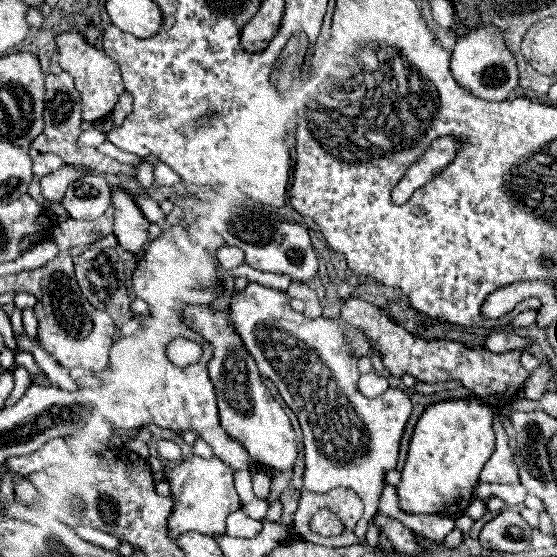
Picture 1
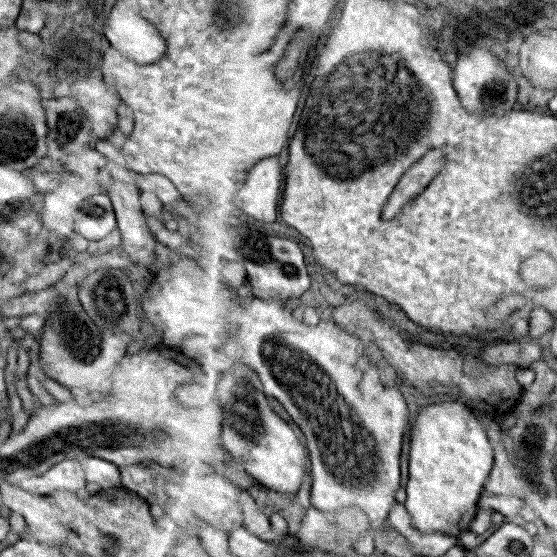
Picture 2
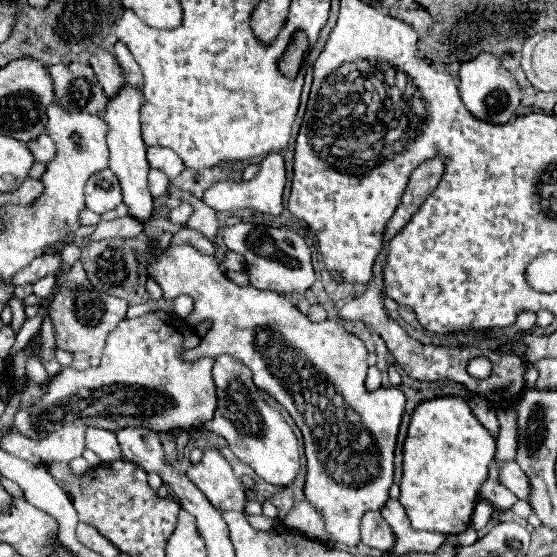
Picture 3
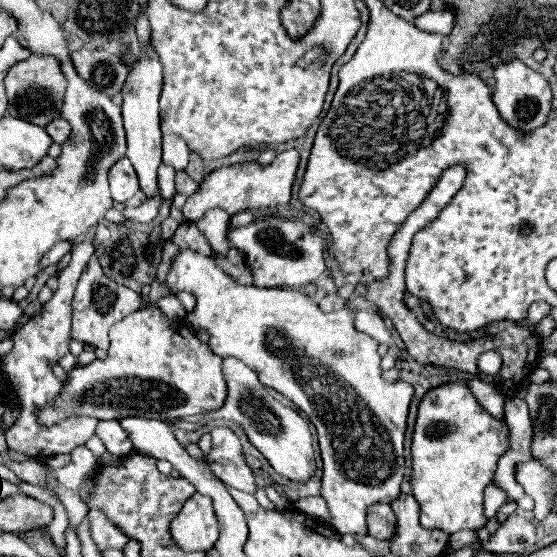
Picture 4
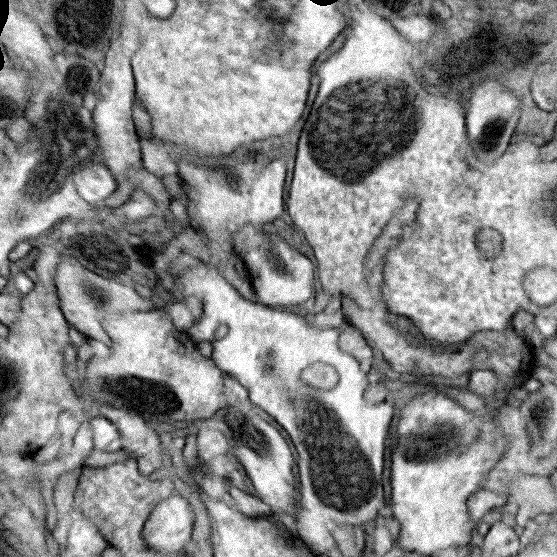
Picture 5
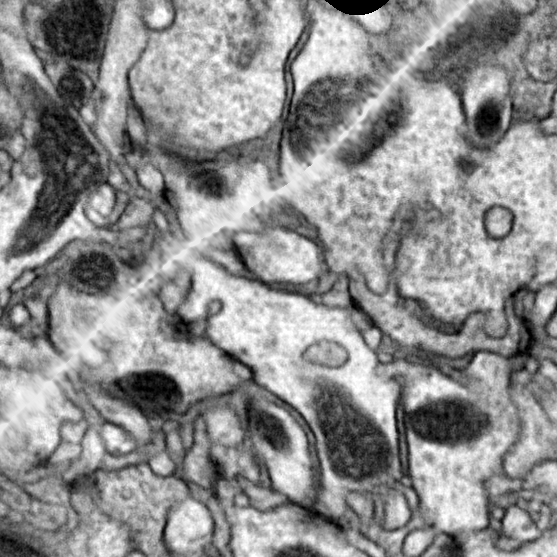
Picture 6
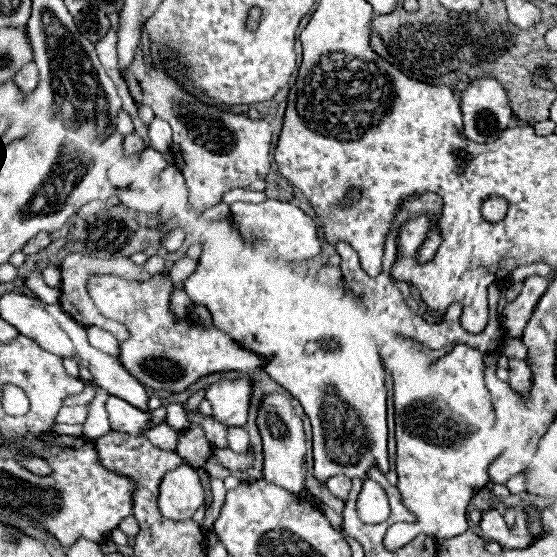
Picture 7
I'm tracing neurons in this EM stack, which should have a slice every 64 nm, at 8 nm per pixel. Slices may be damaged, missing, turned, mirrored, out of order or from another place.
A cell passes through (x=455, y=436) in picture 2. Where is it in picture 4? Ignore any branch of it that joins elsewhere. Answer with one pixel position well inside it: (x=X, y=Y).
(x=456, y=445)

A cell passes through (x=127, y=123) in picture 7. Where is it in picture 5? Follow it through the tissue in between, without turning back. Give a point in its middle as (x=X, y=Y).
(x=151, y=184)

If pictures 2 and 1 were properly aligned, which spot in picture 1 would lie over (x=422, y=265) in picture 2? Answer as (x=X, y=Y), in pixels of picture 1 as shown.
(x=433, y=254)

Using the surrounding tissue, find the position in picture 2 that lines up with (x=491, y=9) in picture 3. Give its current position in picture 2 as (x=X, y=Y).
(x=487, y=9)

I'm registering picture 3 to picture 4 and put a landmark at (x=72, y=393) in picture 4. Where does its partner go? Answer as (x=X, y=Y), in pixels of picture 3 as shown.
(x=65, y=401)

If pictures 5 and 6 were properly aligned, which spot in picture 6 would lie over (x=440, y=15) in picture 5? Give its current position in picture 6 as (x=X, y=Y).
(x=407, y=2)

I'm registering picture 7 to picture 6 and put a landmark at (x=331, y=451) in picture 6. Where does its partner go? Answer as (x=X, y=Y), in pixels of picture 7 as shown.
(x=323, y=440)

